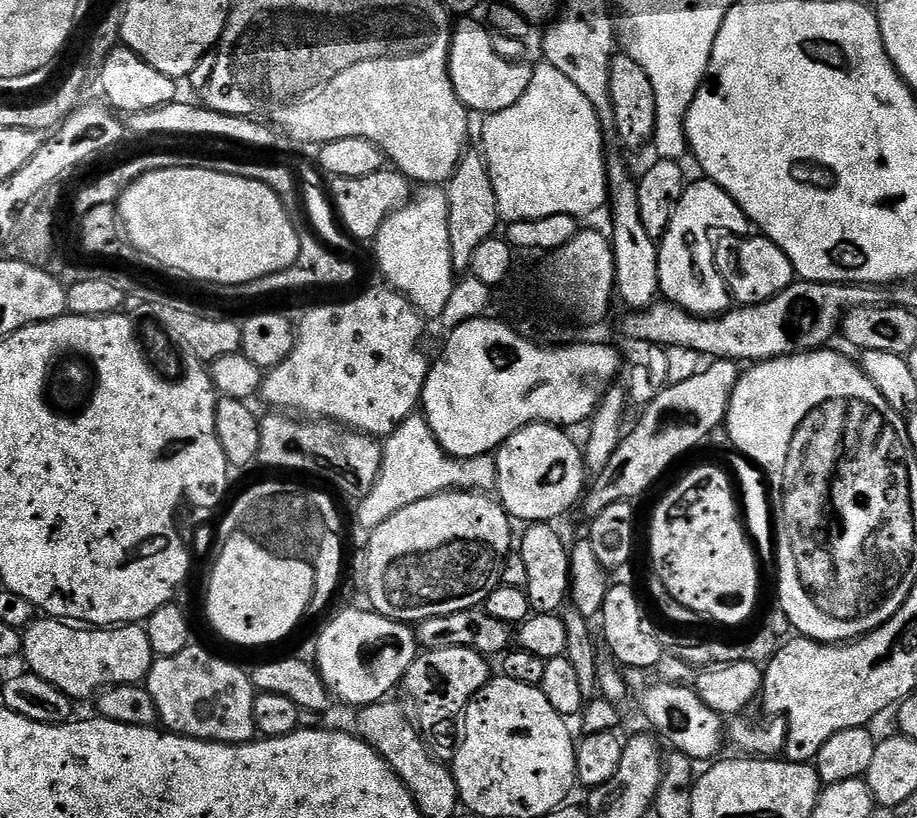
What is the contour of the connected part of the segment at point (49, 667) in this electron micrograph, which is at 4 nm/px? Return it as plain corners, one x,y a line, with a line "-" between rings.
37,618
23,629
22,660
33,676
53,684
73,702
95,697
116,684
138,684
152,669
154,653
147,627
73,626
55,618

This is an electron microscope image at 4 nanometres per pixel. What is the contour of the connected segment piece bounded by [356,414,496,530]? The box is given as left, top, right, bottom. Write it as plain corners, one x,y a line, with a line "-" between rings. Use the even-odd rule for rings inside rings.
423,415
407,416
383,441
384,457
378,478
370,490
357,504
356,520
365,530
382,526
386,518
414,506
422,498
436,496
440,492
453,490
492,490
496,486
495,455
485,454
469,460
457,460
445,452
444,445
436,441

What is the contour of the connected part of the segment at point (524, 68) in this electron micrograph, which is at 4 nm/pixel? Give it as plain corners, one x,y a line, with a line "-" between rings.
460,18
455,21
452,45
448,50
448,73
465,108
473,113
491,114
506,110
506,106
514,106
514,102
526,94
533,65
502,58
502,54
498,54
492,45
493,33
481,21
480,24
476,18

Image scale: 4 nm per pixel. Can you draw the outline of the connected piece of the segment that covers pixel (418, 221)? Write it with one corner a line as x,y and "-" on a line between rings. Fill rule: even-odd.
440,186
421,187
382,222
374,247
376,264
384,275
383,283
404,295
421,316
438,318
450,299
450,290
456,285
450,258
447,191

